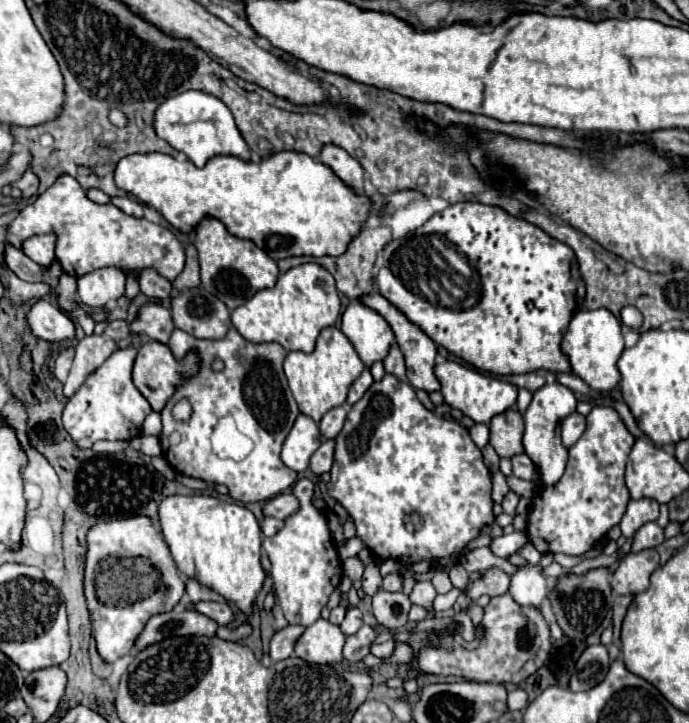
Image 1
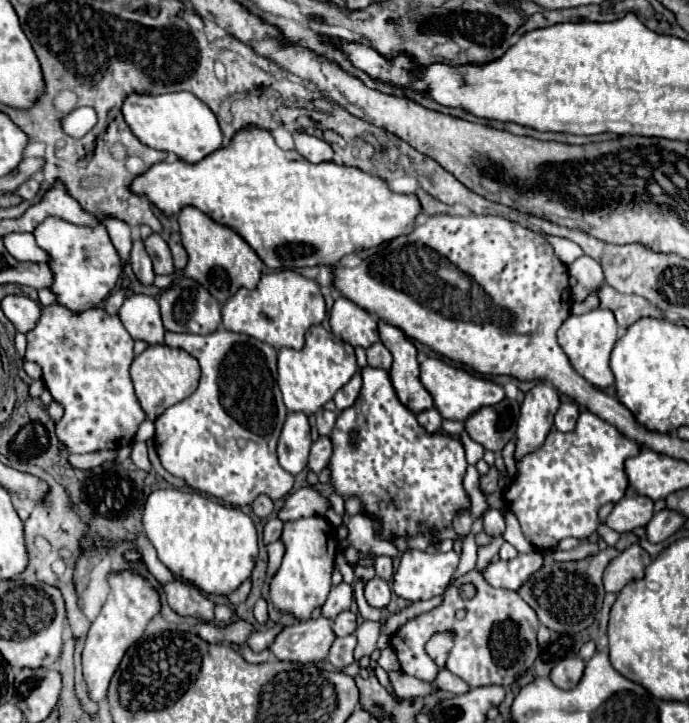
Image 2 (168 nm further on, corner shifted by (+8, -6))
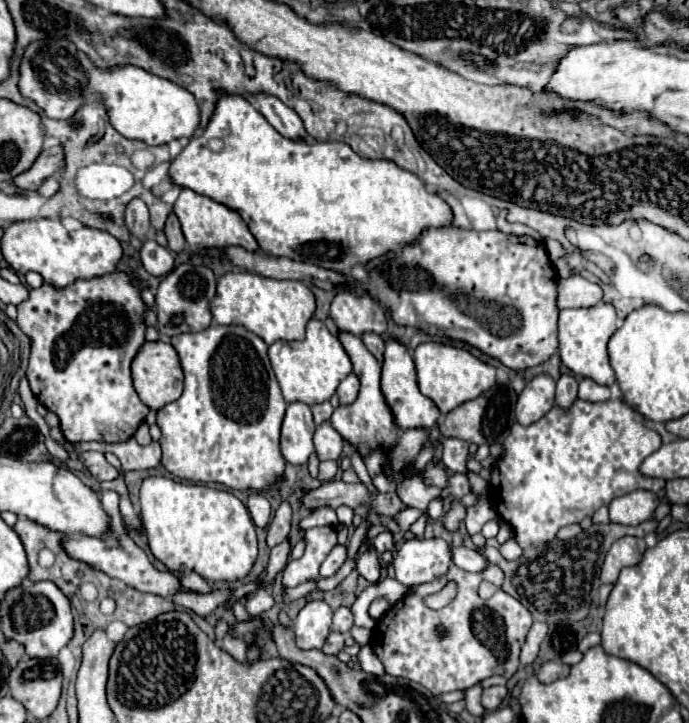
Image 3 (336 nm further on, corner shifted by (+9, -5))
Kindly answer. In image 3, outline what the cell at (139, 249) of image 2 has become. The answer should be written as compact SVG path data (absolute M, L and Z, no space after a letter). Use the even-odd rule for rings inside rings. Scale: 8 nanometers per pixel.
M131 200L131 202L127 204L125 224L127 224L127 228L129 228L131 238L135 238L135 240L139 240L139 242L145 242L145 240L149 238L149 230L151 230L149 210L147 210L147 206L145 206L141 200Z

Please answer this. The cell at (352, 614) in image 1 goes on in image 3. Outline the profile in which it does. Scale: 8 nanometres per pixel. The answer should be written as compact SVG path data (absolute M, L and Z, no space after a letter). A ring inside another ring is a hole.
M345 606L337 608L337 610L335 610L335 616L333 616L333 626L331 626L331 630L345 634L345 632L349 632L351 628L353 628L353 614L351 614L351 610L345 608Z

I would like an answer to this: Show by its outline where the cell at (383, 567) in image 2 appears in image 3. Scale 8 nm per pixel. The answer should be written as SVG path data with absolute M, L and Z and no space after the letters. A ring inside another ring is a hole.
M383 532L383 534L375 536L375 540L373 540L373 546L375 546L377 554L383 554L383 552L387 552L387 550L393 550L395 542L393 542L393 536L391 536L389 532Z

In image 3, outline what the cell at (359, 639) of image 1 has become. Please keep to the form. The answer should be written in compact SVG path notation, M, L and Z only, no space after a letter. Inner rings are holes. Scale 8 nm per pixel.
M331 632L327 642L325 642L325 646L323 646L323 652L337 656L343 648L345 648L345 636L339 634L339 632Z

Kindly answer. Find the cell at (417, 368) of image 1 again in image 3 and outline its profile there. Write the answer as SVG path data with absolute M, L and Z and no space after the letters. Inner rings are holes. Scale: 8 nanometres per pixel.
M385 338L385 360L383 360L383 374L381 374L381 390L383 390L387 404L391 406L391 412L395 416L395 424L399 426L399 430L431 428L437 422L437 418L439 418L437 406L433 404L433 400L423 396L417 388L415 364L413 364L409 350L393 338Z

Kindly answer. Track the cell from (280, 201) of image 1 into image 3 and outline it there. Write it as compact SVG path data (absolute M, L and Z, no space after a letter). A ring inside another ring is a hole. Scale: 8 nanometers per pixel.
M223 94L217 102L217 108L215 108L215 114L209 122L209 126L205 128L205 132L199 136L199 138L193 138L185 148L183 152L171 162L169 166L169 176L173 180L173 184L177 184L179 188L189 188L197 194L203 194L203 196L209 196L213 198L215 202L227 206L229 210L235 210L241 214L241 218L245 220L245 224L249 226L249 232L255 236L257 244L259 244L259 250L263 254L269 254L273 258L291 258L291 260L303 260L303 262L309 262L309 264L317 264L317 266L323 266L323 268L329 268L329 270L339 270L339 272L349 272L351 266L355 264L365 264L389 250L395 250L397 246L403 246L403 244L409 244L413 242L423 228L437 228L437 226L445 226L445 224L451 224L451 208L437 196L437 194L431 194L425 190L423 182L407 172L407 170L401 170L399 166L395 166L393 162L387 162L387 160L363 160L359 158L347 144L323 144L323 142L315 142L311 146L305 146L305 144L297 144L285 136L281 136L265 118L261 112L257 112L251 102L247 102L245 98L241 96L229 96L229 94Z

